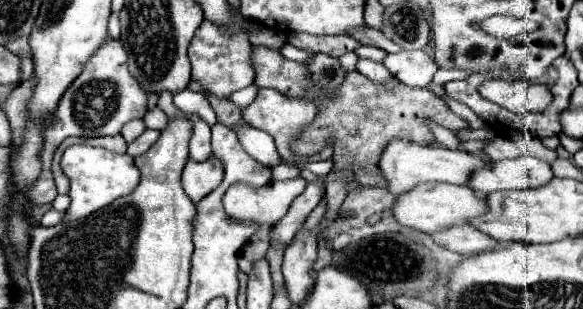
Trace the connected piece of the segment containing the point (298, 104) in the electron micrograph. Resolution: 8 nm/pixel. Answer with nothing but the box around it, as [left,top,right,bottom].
[244,88,316,164]

